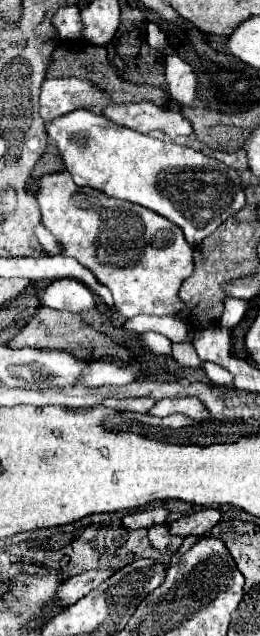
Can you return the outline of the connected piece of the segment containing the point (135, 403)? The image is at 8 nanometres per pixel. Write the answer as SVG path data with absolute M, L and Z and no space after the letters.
M109 398L103 402L103 406L109 406L113 410L119 412L149 412L153 408L155 400L153 398L127 398L127 400L117 400L117 398Z

